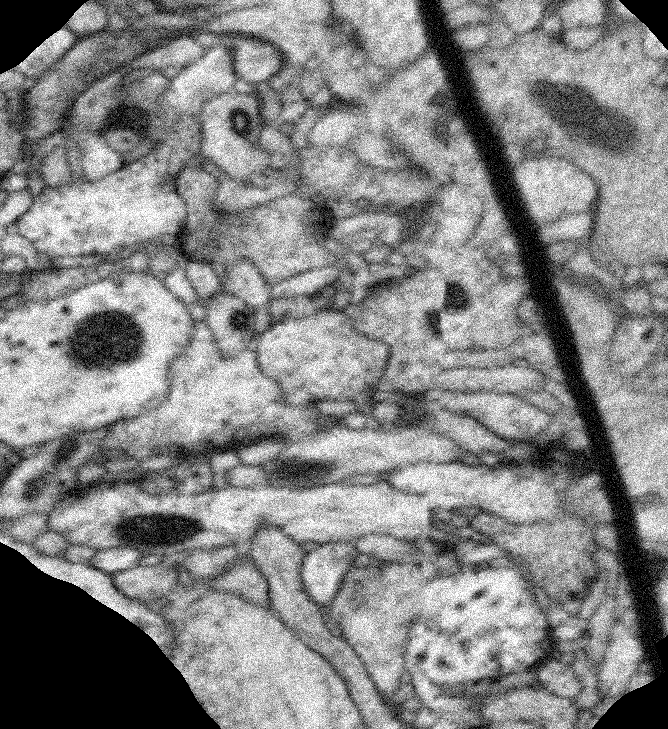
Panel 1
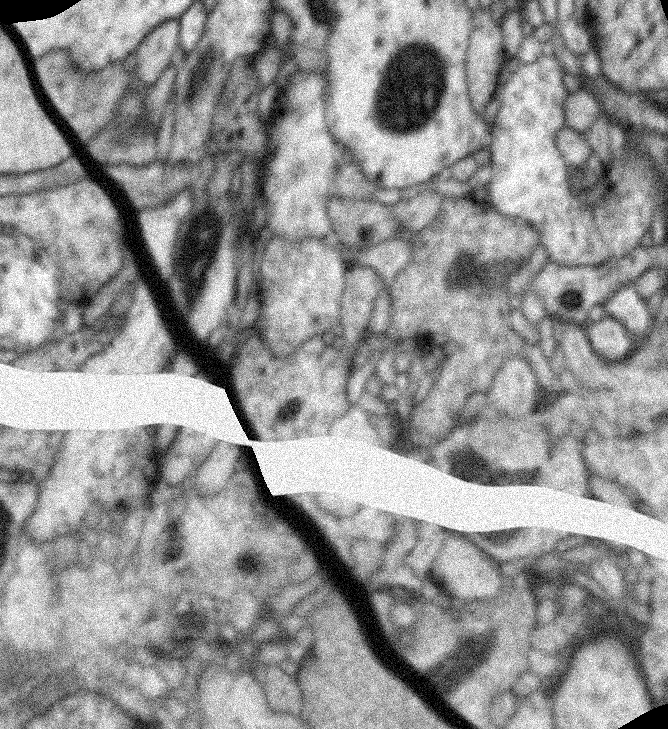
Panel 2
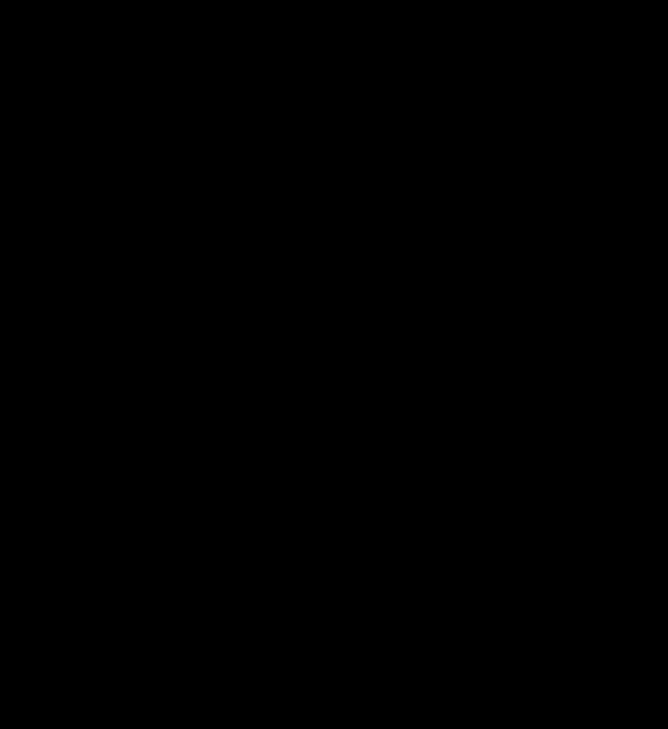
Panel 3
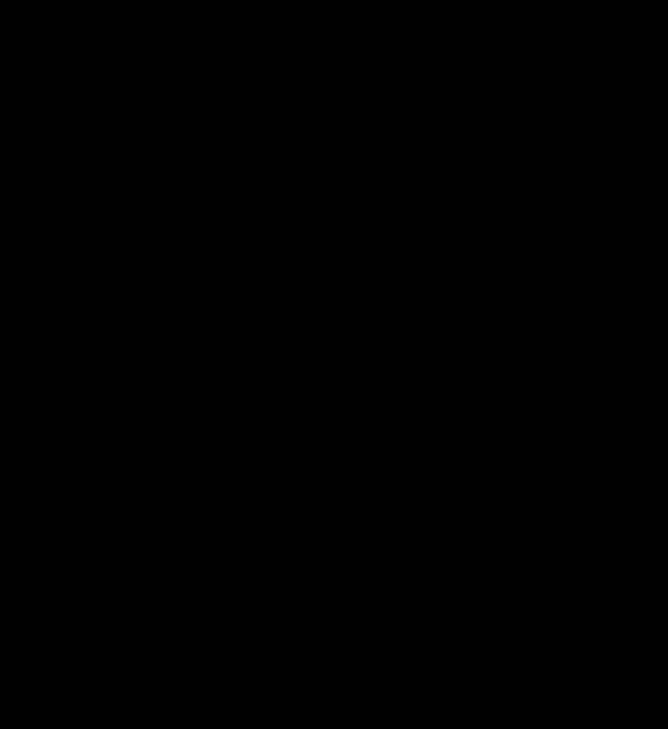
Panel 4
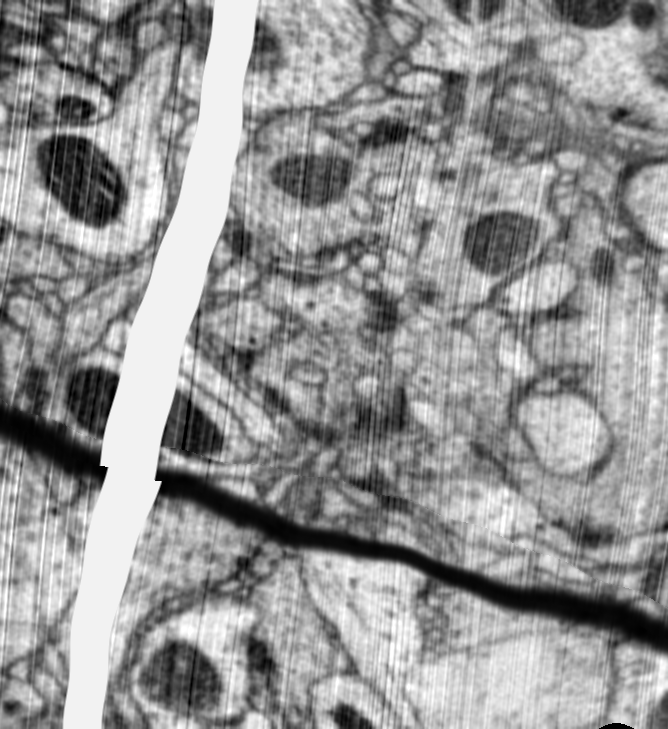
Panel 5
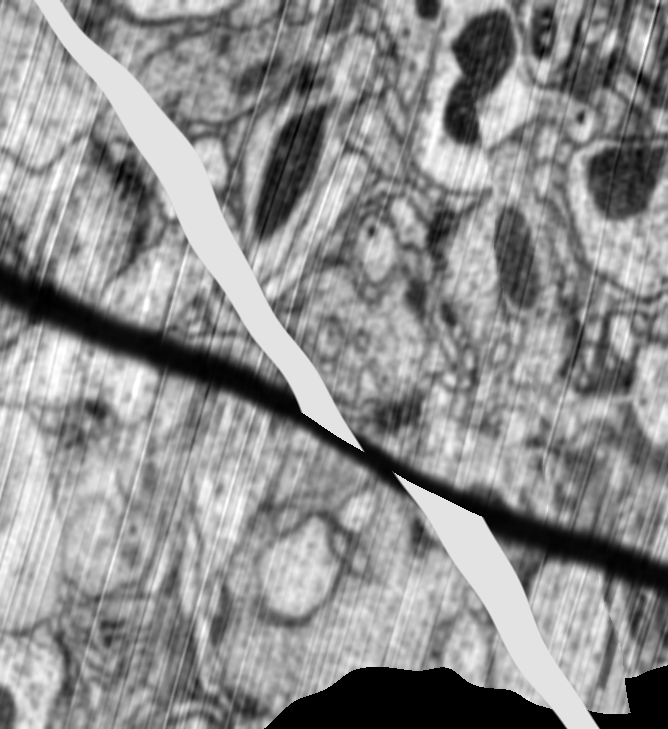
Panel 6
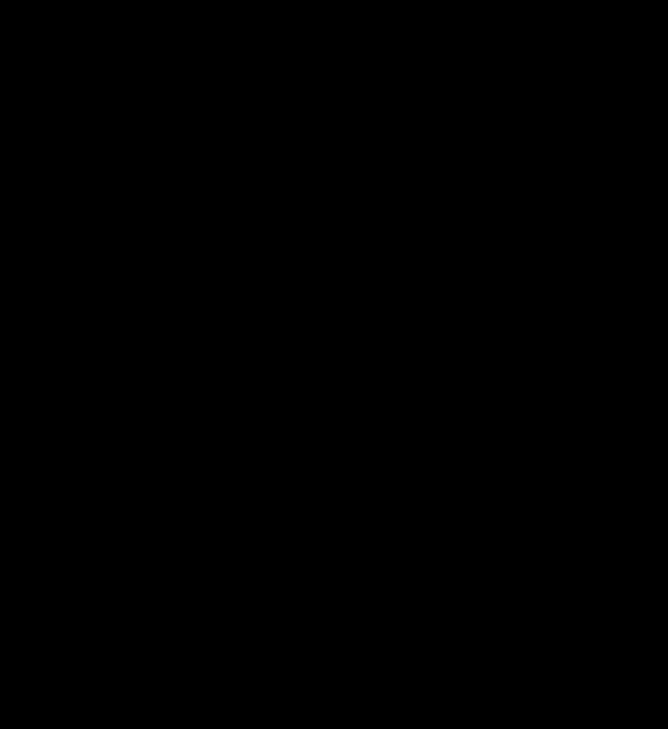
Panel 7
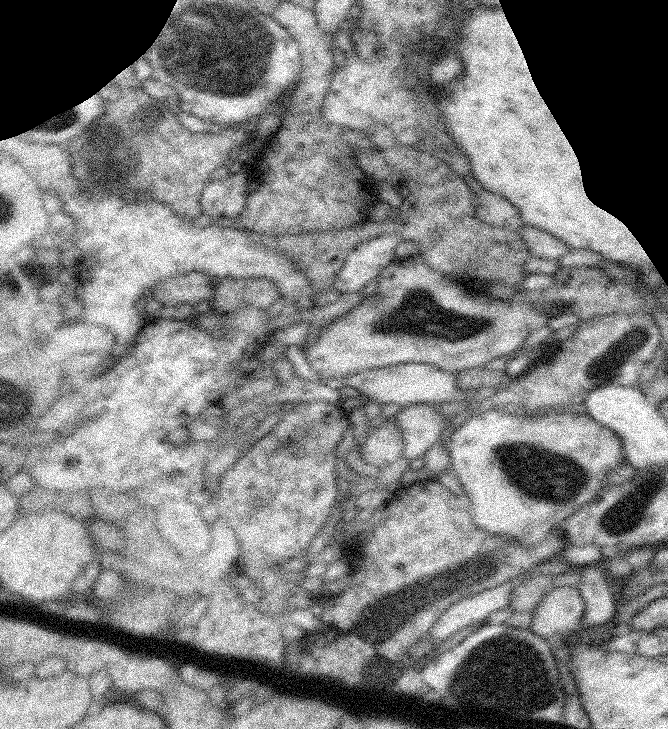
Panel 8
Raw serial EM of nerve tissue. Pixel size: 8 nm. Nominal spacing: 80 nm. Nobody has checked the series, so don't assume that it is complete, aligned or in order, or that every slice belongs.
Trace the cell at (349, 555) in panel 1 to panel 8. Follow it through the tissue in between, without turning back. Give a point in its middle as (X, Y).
(367, 261)

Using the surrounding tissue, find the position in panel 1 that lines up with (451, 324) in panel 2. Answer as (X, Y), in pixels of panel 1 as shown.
(301, 211)

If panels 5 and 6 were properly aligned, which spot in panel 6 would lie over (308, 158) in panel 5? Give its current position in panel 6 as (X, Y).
(528, 246)

